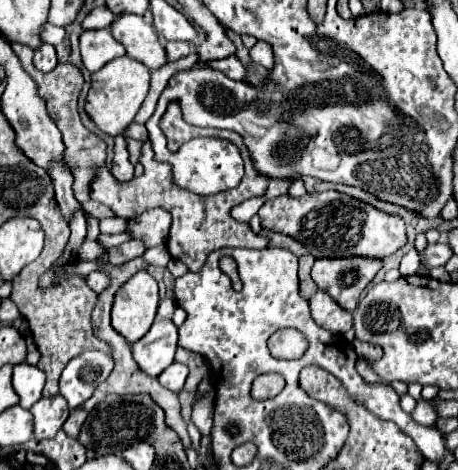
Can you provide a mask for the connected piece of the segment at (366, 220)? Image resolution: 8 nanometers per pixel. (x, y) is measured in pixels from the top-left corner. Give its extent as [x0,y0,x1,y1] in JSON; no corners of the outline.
[258,189,408,259]

